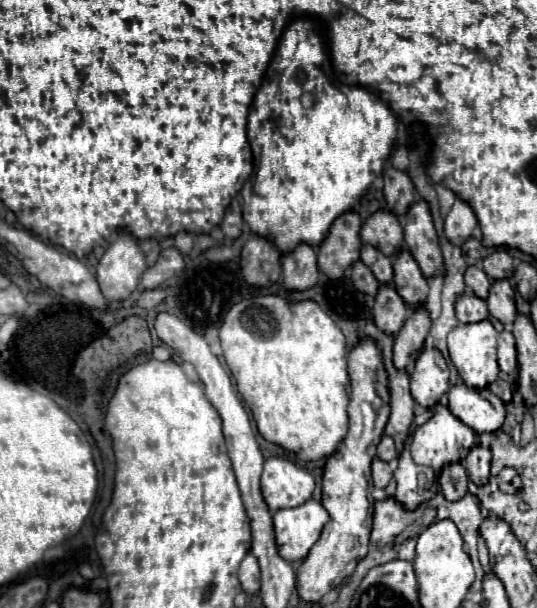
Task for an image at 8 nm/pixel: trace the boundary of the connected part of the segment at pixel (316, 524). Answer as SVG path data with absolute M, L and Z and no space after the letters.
M308 499L300 507L276 511L272 515L272 525L280 557L290 563L302 561L318 541L328 519L328 511L314 499Z

